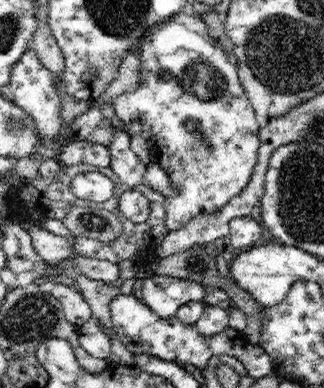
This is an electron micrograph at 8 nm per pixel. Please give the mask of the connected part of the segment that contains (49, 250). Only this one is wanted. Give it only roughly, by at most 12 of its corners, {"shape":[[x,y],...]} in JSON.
{"shape":[[31,227],[37,254],[50,264],[78,257],[71,240]]}

